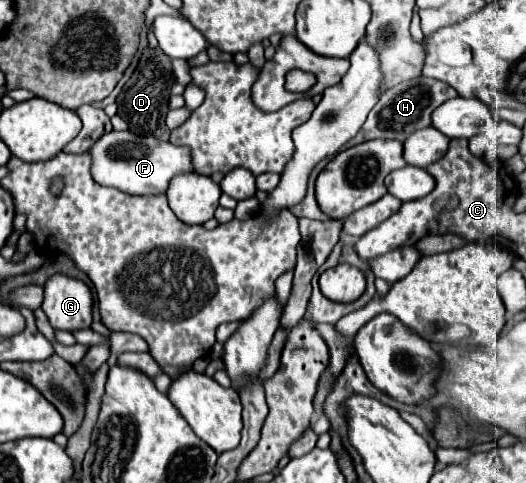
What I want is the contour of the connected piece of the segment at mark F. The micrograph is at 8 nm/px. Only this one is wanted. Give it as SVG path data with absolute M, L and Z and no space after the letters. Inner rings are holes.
M111 130L103 134L91 148L91 176L101 186L113 186L127 194L159 194L165 192L169 180L179 172L193 170L189 148L161 142L155 136L137 136L133 132ZM125 146L125 154L123 154Z

